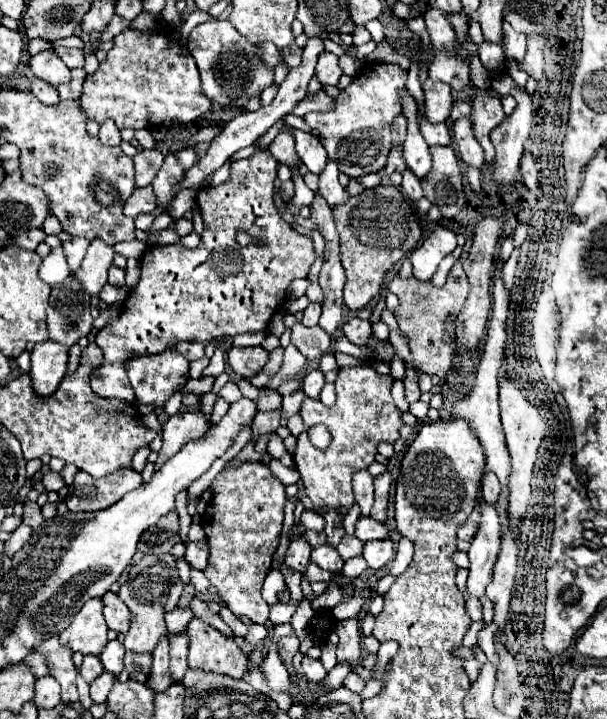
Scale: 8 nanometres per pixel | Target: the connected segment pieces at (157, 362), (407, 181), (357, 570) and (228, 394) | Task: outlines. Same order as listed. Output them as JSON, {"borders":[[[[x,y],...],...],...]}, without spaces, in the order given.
{"borders":[[[[171,348],[155,356],[135,356],[127,364],[127,374],[137,402],[163,406],[175,388],[189,380],[189,362]]],[[[405,170],[405,172],[403,172],[401,188],[403,188],[405,196],[407,196],[409,200],[413,200],[413,202],[415,202],[415,200],[419,200],[419,198],[423,196],[421,182],[419,182],[419,178],[417,178],[417,176],[413,176],[413,172],[411,172],[411,170]]],[[[357,556],[357,558],[351,558],[351,560],[347,560],[341,572],[343,572],[345,576],[357,578],[357,576],[359,576],[359,574],[361,574],[365,568],[367,568],[367,562],[365,562],[365,558],[363,558],[363,556]]],[[[227,382],[227,384],[219,390],[219,396],[225,398],[229,404],[233,404],[233,402],[237,402],[237,400],[241,398],[241,392],[239,392],[239,388],[237,388],[235,382]]]]}

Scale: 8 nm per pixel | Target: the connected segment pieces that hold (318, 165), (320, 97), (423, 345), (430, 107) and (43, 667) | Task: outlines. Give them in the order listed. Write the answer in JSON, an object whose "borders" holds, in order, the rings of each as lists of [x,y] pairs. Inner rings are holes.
{"borders":[[[[291,128],[291,134],[295,138],[295,150],[301,162],[309,168],[309,172],[319,174],[327,164],[327,152],[319,138],[315,138],[311,132],[303,132],[297,128]]],[[[319,90],[313,98],[301,100],[301,102],[295,106],[293,114],[305,116],[307,112],[327,112],[327,110],[333,110],[333,104],[335,104],[335,98],[329,96],[325,90]]],[[[455,262],[447,276],[445,286],[441,286],[441,288],[435,288],[429,280],[421,282],[421,280],[415,280],[413,276],[407,280],[401,280],[397,276],[389,282],[389,290],[393,294],[397,294],[397,298],[399,298],[399,306],[393,310],[393,314],[397,318],[397,326],[399,326],[401,334],[407,338],[411,358],[413,358],[413,360],[403,360],[403,364],[405,364],[405,376],[403,376],[405,400],[409,404],[413,404],[421,396],[417,370],[431,374],[431,376],[437,374],[439,378],[443,378],[451,370],[451,360],[455,356],[455,344],[453,344],[453,340],[443,342],[445,320],[447,320],[449,312],[459,312],[463,308],[463,304],[469,296],[469,280],[465,276],[461,262]]],[[[425,80],[423,82],[423,92],[425,92],[425,116],[429,122],[447,122],[449,112],[451,112],[451,88],[443,82],[433,82]]],[[[33,652],[33,656],[29,656],[25,662],[31,666],[31,670],[35,672],[35,676],[37,676],[37,678],[41,678],[41,676],[49,676],[49,674],[51,674],[51,672],[49,672],[49,666],[47,666],[47,660],[45,660],[45,656],[43,656],[43,654],[39,654],[39,652]]]]}

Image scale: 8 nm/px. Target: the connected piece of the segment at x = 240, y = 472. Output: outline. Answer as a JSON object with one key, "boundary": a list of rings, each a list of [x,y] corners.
{"boundary":[[[243,462],[239,466],[225,466],[209,486],[211,502],[207,504],[205,514],[201,516],[201,526],[207,534],[209,542],[209,566],[205,576],[211,580],[211,594],[221,594],[223,602],[235,616],[247,616],[257,624],[265,624],[269,620],[269,606],[261,598],[261,586],[265,576],[271,570],[273,552],[279,546],[281,528],[283,528],[283,504],[285,504],[285,486],[271,472],[265,462]]]}

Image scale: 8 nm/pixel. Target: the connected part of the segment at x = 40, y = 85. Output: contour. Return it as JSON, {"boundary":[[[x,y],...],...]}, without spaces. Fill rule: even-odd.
{"boundary":[[[37,78],[37,80],[31,84],[31,90],[33,90],[33,94],[35,94],[41,102],[45,102],[45,104],[57,104],[57,102],[59,102],[59,96],[57,96],[55,86],[47,84],[45,80],[39,80],[39,78]]]}

